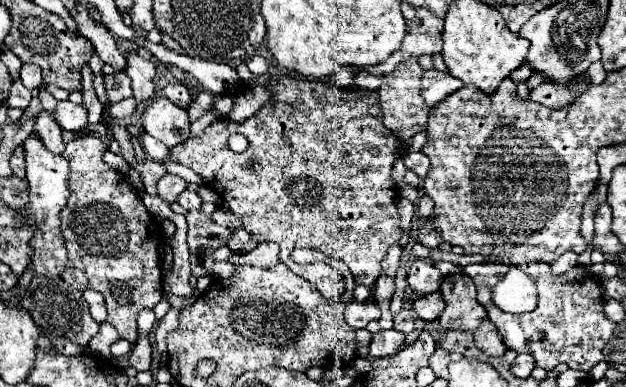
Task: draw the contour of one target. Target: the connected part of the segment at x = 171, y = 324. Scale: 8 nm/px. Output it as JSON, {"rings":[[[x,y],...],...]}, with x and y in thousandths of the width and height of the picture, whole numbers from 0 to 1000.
{"rings":[[[272,793],[265,819],[252,835],[252,850],[246,855],[246,866],[249,866],[249,902],[252,902],[256,917],[265,912],[265,871],[268,871],[268,860],[281,855],[284,840],[288,840],[288,798]]]}

